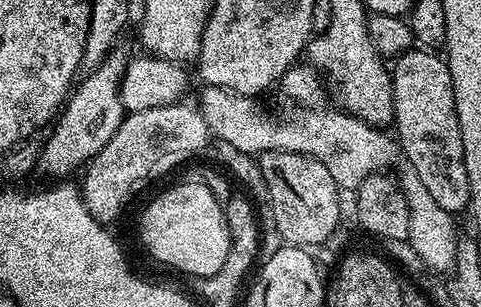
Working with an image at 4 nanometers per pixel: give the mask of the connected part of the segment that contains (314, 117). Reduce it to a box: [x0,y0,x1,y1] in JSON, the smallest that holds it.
[197,86,401,192]

